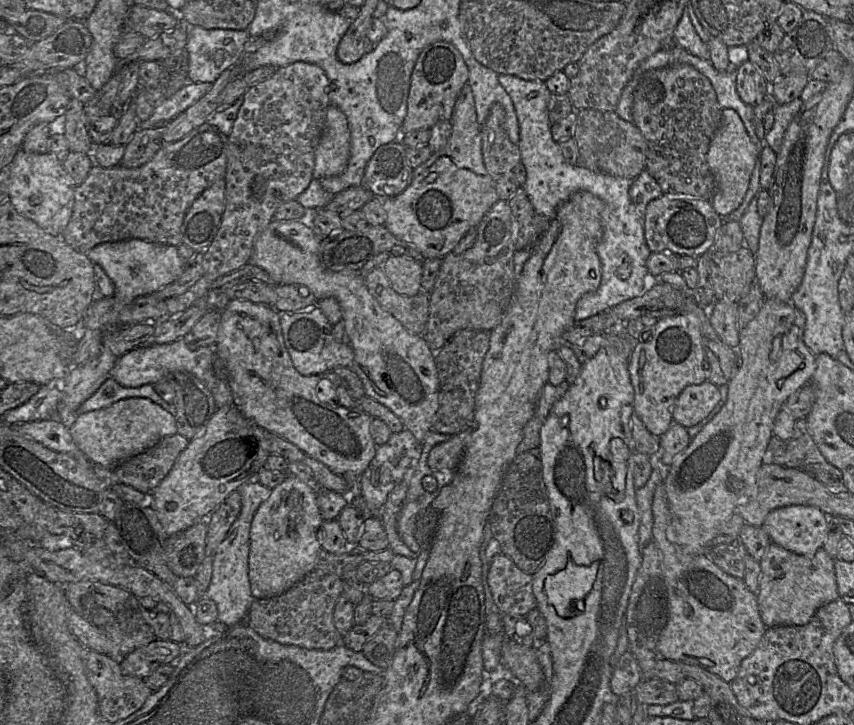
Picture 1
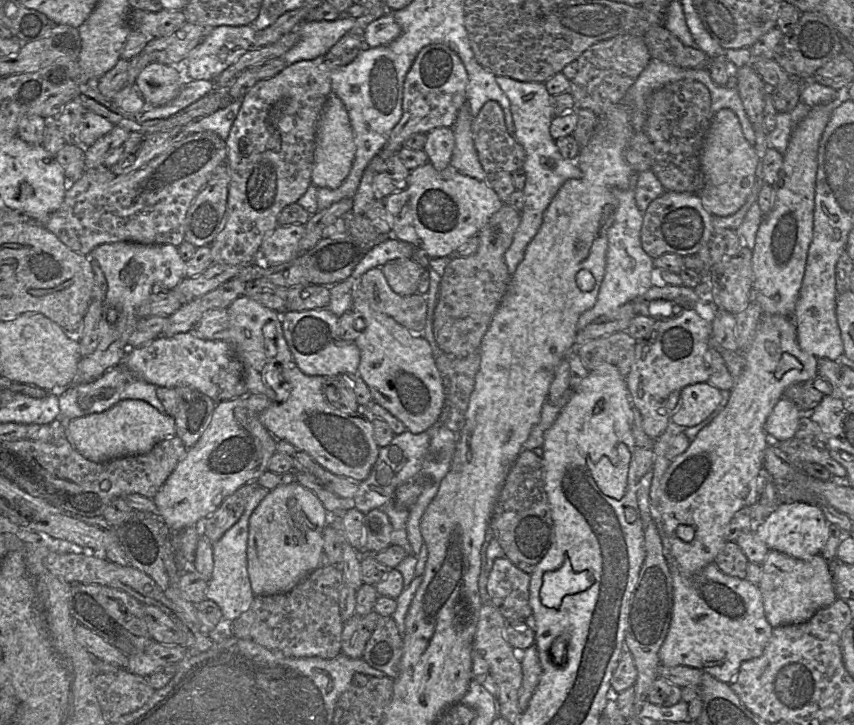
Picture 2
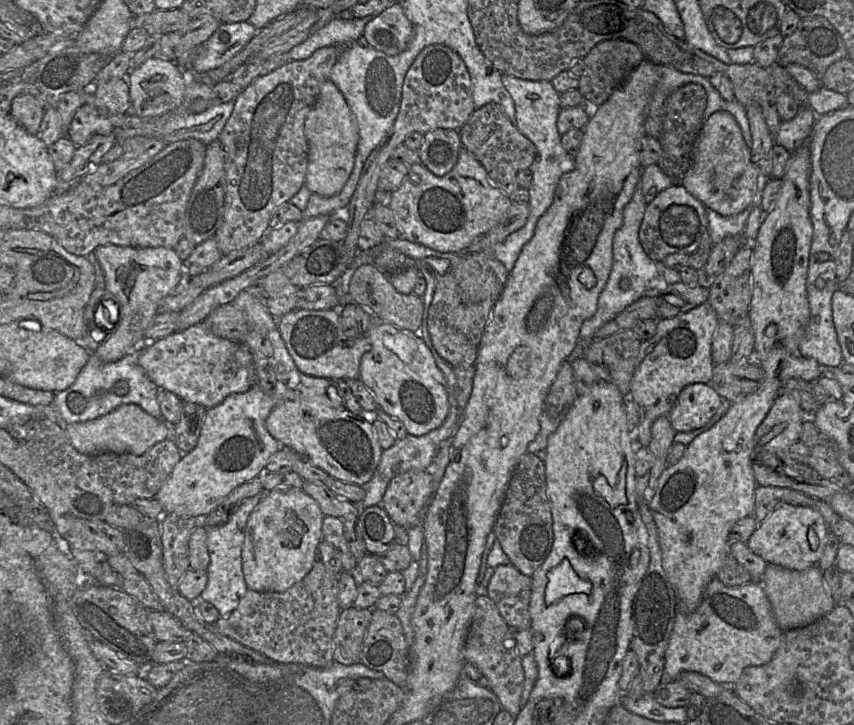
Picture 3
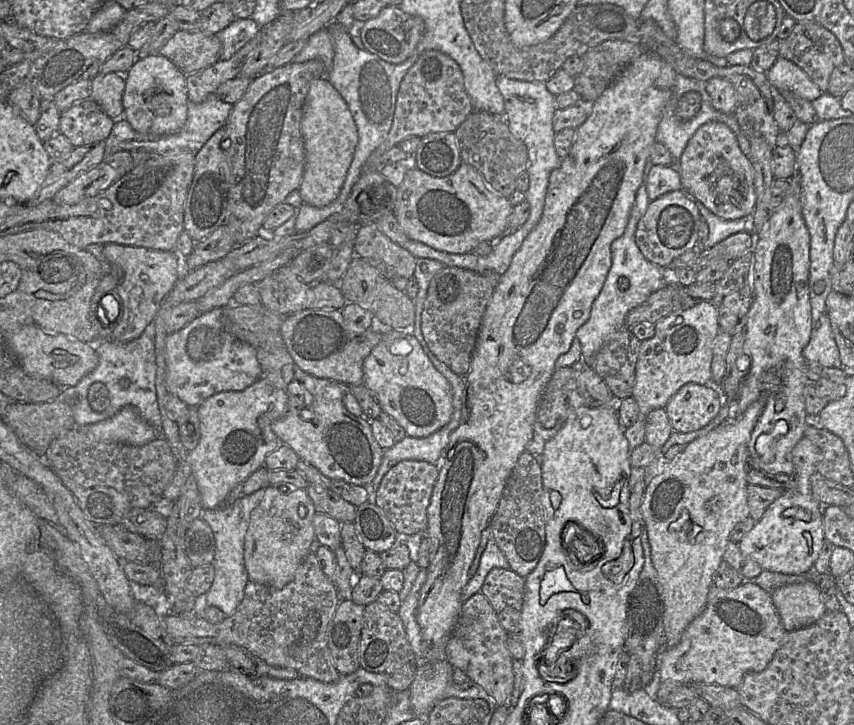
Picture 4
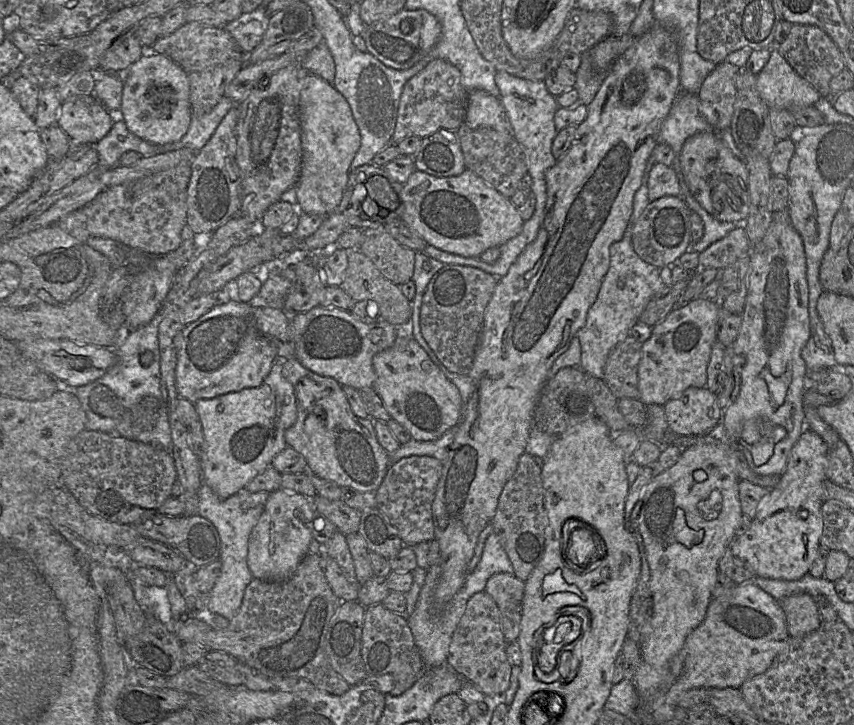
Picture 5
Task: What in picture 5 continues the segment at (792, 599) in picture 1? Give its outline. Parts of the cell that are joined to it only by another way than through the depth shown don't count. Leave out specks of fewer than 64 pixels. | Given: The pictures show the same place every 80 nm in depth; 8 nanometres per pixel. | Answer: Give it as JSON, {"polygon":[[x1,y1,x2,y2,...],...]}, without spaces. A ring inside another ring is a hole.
{"polygon":[[791,595,779,602,785,613,788,633,792,638,803,637,821,626,818,605,811,595]]}

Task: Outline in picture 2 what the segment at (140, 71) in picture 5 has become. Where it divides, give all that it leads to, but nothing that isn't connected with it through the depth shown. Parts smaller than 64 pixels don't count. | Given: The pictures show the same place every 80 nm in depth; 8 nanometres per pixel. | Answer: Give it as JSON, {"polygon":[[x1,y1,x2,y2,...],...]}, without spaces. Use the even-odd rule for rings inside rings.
{"polygon":[[159,62,148,63,137,76,134,86,148,106,162,106,173,100,183,83,180,66]]}

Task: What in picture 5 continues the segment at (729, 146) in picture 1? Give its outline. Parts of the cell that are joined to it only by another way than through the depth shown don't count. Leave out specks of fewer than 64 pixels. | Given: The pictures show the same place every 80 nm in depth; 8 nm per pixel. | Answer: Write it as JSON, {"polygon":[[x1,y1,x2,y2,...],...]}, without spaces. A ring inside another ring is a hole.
{"polygon":[[716,131,699,132,689,137,683,145,680,161,690,193,711,216,731,223,747,219,750,191,746,162,733,154]]}

